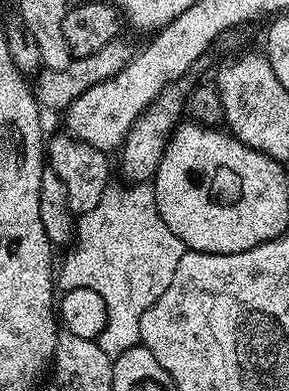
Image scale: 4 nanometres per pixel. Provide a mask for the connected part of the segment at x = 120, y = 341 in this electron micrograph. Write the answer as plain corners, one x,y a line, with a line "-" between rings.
130,183
125,187
127,188
111,186
94,209
79,216
75,224
75,243
68,249
70,252
66,254
65,261
62,264
60,261
55,272
55,284
62,293
77,287
89,287
103,298
107,322
96,342
110,358
116,358
119,354
138,347
141,338
139,322
143,314
147,314
147,310
151,310
151,306
159,302
163,290
171,286
171,278
175,278
175,269
179,267
179,258
183,258
187,250
185,243
173,233
171,226
163,222
155,206
152,187
148,183

